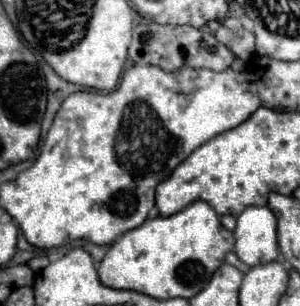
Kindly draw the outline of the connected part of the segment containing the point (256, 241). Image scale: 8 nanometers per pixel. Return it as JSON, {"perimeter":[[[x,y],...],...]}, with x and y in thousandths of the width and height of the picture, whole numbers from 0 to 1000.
{"perimeter":[[[823,676],[777,755],[783,827],[830,873],[903,859],[930,833],[923,716],[897,676]]]}

